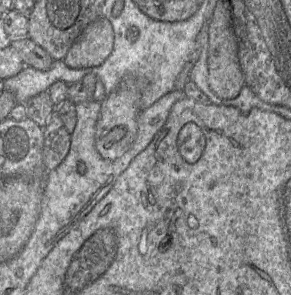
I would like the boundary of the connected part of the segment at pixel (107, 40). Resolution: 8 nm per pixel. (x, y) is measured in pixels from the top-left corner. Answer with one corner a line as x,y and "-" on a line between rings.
100,17
82,31
62,61
72,69
99,66
113,51
113,44
113,27

